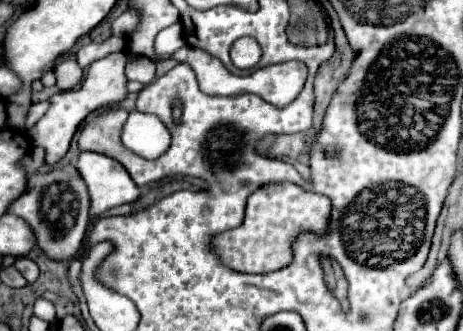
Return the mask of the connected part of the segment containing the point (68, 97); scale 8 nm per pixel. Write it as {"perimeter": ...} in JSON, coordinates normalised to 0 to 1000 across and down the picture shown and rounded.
{"perimeter":[[[246,157],[246,163],[233,163],[229,175],[220,181],[207,181],[194,193],[190,205],[190,224],[186,236],[177,242],[177,260],[168,260],[164,272],[143,272],[138,284],[117,284],[108,296],[108,332],[60,393],[60,411],[65,411],[65,429],[69,441],[91,441],[99,453],[99,477],[95,489],[117,502],[125,495],[138,465],[147,459],[147,441],[151,441],[151,423],[164,399],[164,387],[173,381],[173,369],[207,326],[220,326],[220,320],[242,320],[242,314],[255,314],[259,302],[272,296],[272,230],[268,230],[268,199],[272,199],[272,163],[268,157]]]}

